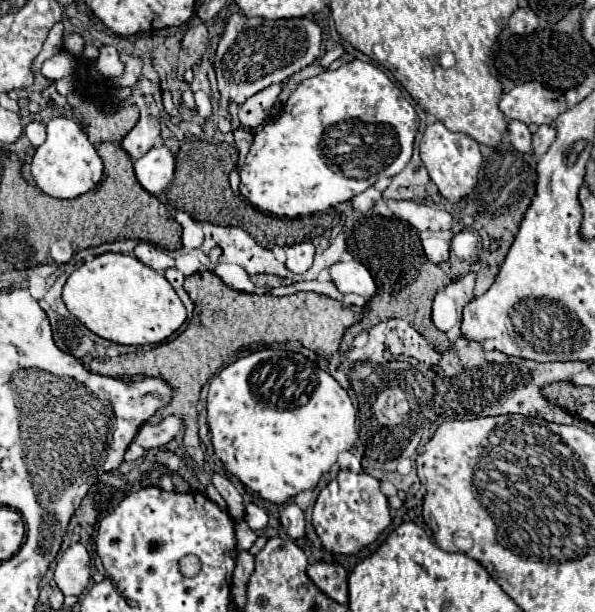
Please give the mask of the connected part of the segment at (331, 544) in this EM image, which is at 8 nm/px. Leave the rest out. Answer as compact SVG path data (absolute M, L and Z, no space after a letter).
M339 471L339 475L319 493L313 509L313 525L329 553L351 555L373 543L391 523L387 497L379 489L379 481L367 473Z

